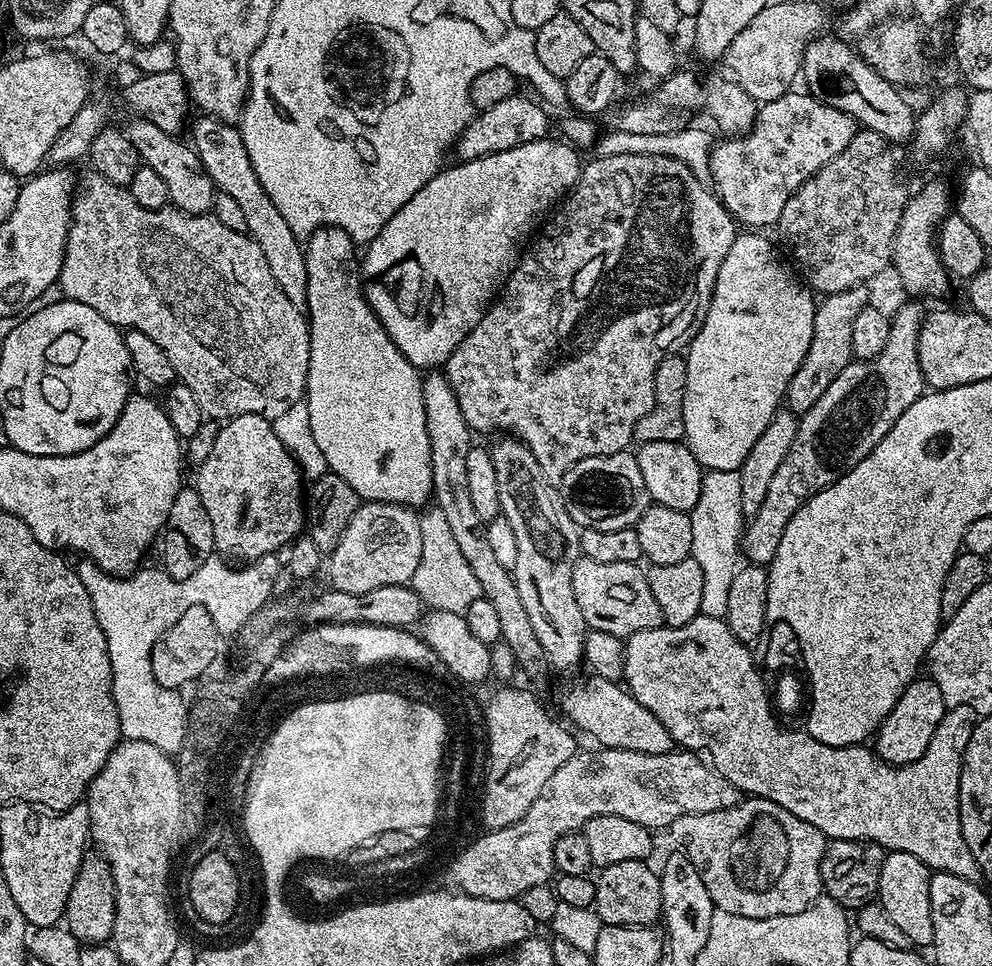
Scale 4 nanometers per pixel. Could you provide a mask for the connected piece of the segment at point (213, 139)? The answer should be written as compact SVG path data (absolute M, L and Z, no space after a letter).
M201 115L196 125L193 123L190 143L195 148L202 162L204 172L211 178L216 192L225 192L238 202L243 216L246 217L247 235L266 254L266 263L270 265L270 274L274 274L274 282L282 289L282 294L290 298L298 306L308 303L306 294L306 258L301 237L290 230L286 218L278 211L278 206L270 202L270 194L262 190L262 182L258 182L258 174L254 174L254 166L250 162L250 154L246 154L246 142L242 142L242 134L236 124L227 124L212 116Z

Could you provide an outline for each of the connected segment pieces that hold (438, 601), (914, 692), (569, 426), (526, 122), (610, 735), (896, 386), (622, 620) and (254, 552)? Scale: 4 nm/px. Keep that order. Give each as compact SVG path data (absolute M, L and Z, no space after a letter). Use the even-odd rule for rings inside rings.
M434 506L425 507L420 516L420 525L422 558L418 558L418 570L414 570L410 587L420 595L429 609L461 614L467 612L470 602L481 599L480 583L478 578L474 578L474 570L470 570L466 558L462 558L462 550L458 550L458 542L454 542L454 534L450 531L442 510Z
M931 678L911 680L902 698L898 698L894 710L886 714L886 718L874 733L876 755L887 764L909 764L922 758L922 754L926 754L926 746L930 746L930 738L934 738L934 730L938 730L938 722L942 722L945 711L942 690L938 690Z
M634 154L593 159L589 164L587 161L583 165L575 188L551 213L552 221L545 228L543 225L539 229L530 247L521 255L516 267L505 280L502 291L489 304L482 322L478 322L478 326L474 326L474 330L466 334L466 338L456 347L454 354L450 354L448 363L442 368L454 390L458 407L462 410L462 418L466 418L473 433L492 432L497 428L500 434L511 434L528 447L534 458L538 458L538 466L542 466L548 479L553 482L560 481L566 470L582 462L582 458L618 454L633 443L634 426L638 426L638 422L646 418L646 414L650 414L654 406L654 374L662 358L675 349L672 347L684 335L687 337L693 331L702 309L712 299L718 270L722 270L722 258L730 254L730 246L734 246L738 235L736 221L716 197L715 191L682 162L670 157L644 157Z
M514 94L510 98L502 98L502 102L489 108L479 109L473 115L472 121L464 127L464 133L455 142L454 156L457 161L482 158L490 154L498 154L502 150L514 150L514 146L542 140L549 135L546 114L548 112L545 105L535 99L532 101L528 96L520 95Z
M591 674L585 680L572 684L560 696L560 708L568 715L567 723L573 729L581 728L588 736L597 740L600 748L634 750L638 754L666 754L673 751L674 741L670 730L634 698L627 687L615 680L598 678Z
M908 303L912 304L904 304L896 313L891 313L890 334L886 346L882 346L877 356L869 360L853 359L842 374L830 382L830 390L826 390L826 394L822 394L822 398L799 417L790 454L782 458L782 466L778 466L774 473L758 514L744 525L742 556L749 565L771 564L774 554L778 554L778 542L782 542L782 533L790 518L794 518L794 514L798 514L800 507L814 498L818 490L830 486L843 472L858 466L858 462L882 442L900 415L924 395L926 385L918 342L920 323L926 312L916 305L919 303Z
M583 558L576 561L574 598L578 598L582 618L586 618L589 629L627 638L638 630L659 628L664 624L645 569L640 567L639 563L630 562L594 562Z
M242 414L221 423L218 438L214 438L214 450L210 450L210 458L206 458L206 462L202 462L195 472L194 487L202 498L202 506L206 506L206 514L210 514L210 526L214 526L214 542L219 555L236 562L251 562L287 549L305 531L306 488L302 483L300 466L288 453L286 446L278 442L272 421L265 416Z

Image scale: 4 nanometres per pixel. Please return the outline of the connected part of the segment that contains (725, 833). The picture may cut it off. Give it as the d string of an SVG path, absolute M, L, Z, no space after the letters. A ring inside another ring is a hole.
M761 796L741 799L740 803L734 806L714 810L710 814L686 814L671 824L671 832L673 838L681 844L677 845L682 849L684 855L690 858L690 862L694 862L694 866L702 874L702 883L710 893L713 909L726 914L738 914L742 918L774 918L782 914L802 914L802 910L806 910L814 901L821 899L824 883L820 877L820 867L822 866L822 854L826 847L826 837L822 834L822 830L818 830L818 826L810 826L810 822L802 822L794 814L790 814L790 810L782 810L782 806L764 800Z

